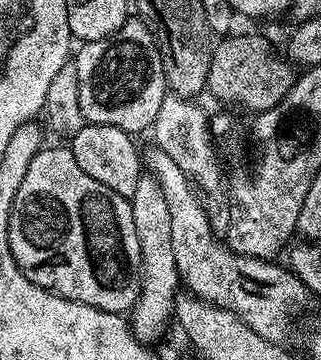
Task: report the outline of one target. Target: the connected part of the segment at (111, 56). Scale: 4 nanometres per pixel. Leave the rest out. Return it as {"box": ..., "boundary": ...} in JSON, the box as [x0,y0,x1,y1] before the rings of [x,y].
{"box":[72,19,168,135],"boundary":[[[128,19],[117,29],[109,39],[96,39],[95,41],[85,42],[81,46],[82,49],[73,54],[72,64],[76,67],[76,76],[80,78],[80,111],[84,111],[84,119],[91,125],[111,125],[112,127],[120,127],[125,133],[131,135],[139,135],[151,128],[156,119],[156,115],[160,111],[160,103],[164,103],[164,99],[168,95],[168,86],[166,83],[166,65],[162,61],[162,50],[158,41],[154,38],[154,32],[147,27],[146,22],[141,19]]]}

